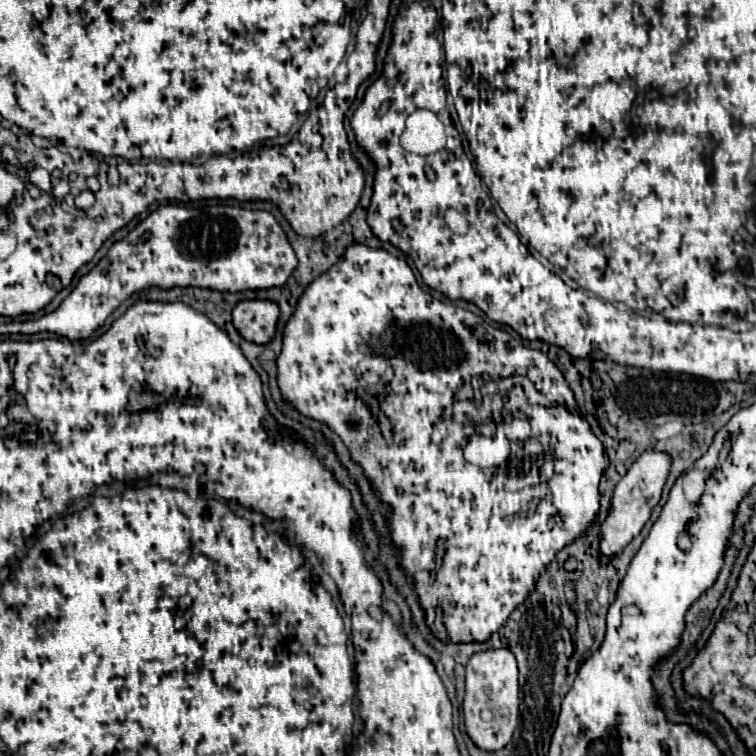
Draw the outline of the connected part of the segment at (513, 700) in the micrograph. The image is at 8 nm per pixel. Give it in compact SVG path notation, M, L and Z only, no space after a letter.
M487 650L475 654L467 664L467 686L463 698L465 730L479 750L495 752L505 747L512 739L519 724L519 684L517 684L517 662L513 652Z

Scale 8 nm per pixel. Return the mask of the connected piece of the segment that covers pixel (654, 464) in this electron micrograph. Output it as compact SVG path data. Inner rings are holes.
M645 450L633 462L629 472L621 478L621 482L617 484L617 488L613 492L609 516L601 524L601 554L603 554L603 560L609 560L617 552L621 552L621 548L625 548L625 544L629 544L641 532L641 528L645 526L645 522L651 516L651 510L661 500L661 492L663 492L663 486L667 482L667 476L669 476L671 462L673 460L667 452Z

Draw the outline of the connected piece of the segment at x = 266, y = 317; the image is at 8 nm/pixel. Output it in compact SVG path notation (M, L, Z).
M245 300L233 310L235 330L253 344L267 344L277 326L279 308L269 300Z

